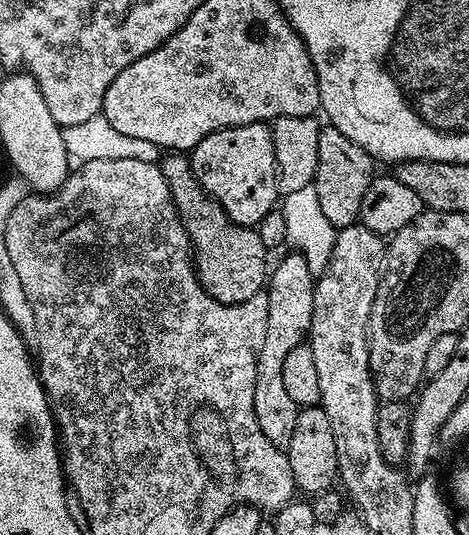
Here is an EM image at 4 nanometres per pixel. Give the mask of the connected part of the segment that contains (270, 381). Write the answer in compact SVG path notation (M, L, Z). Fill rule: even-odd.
M292 250L289 256L280 260L280 265L271 269L266 285L268 313L266 314L266 342L262 342L262 350L258 354L258 374L254 382L254 414L258 418L258 426L262 426L262 434L274 442L274 446L287 450L290 438L294 438L294 426L298 405L290 394L286 394L286 386L282 383L282 362L286 362L286 354L299 344L305 343L306 333L310 330L310 322L314 314L314 290L316 281L306 258Z

